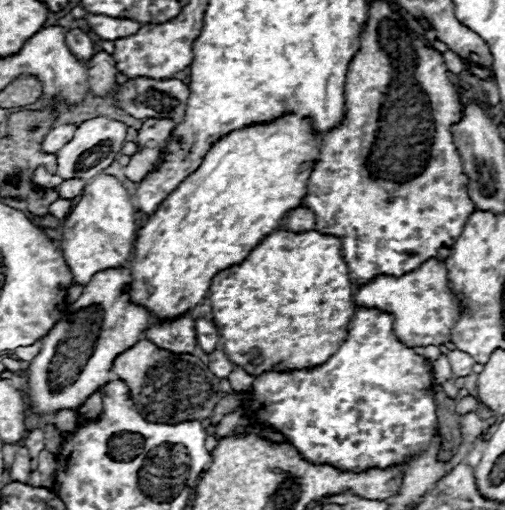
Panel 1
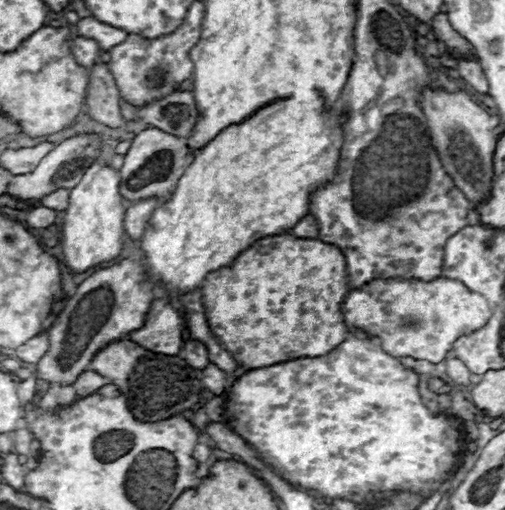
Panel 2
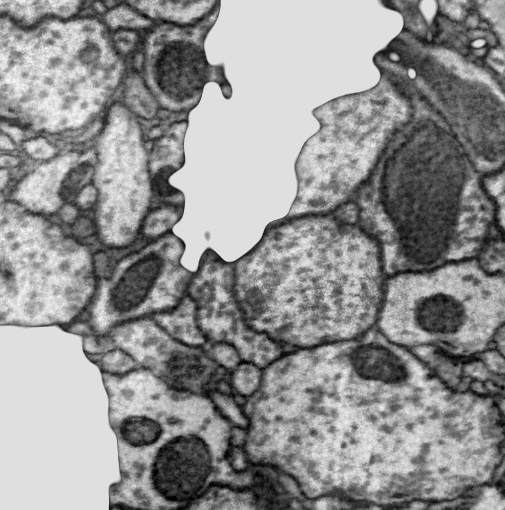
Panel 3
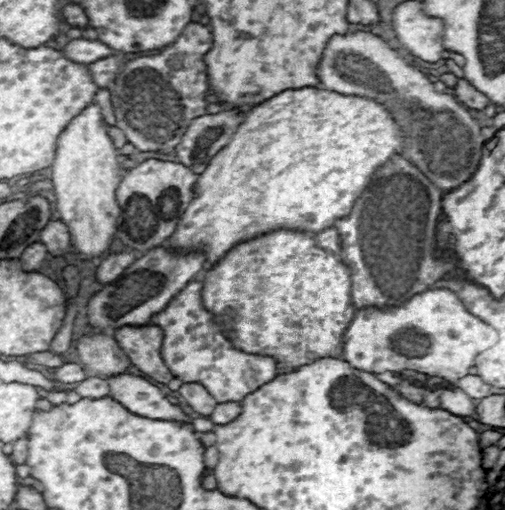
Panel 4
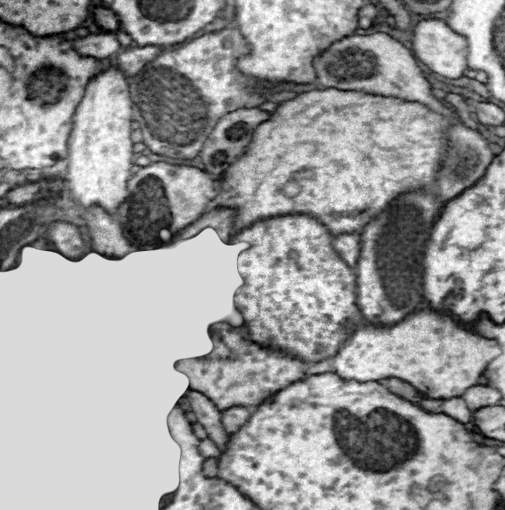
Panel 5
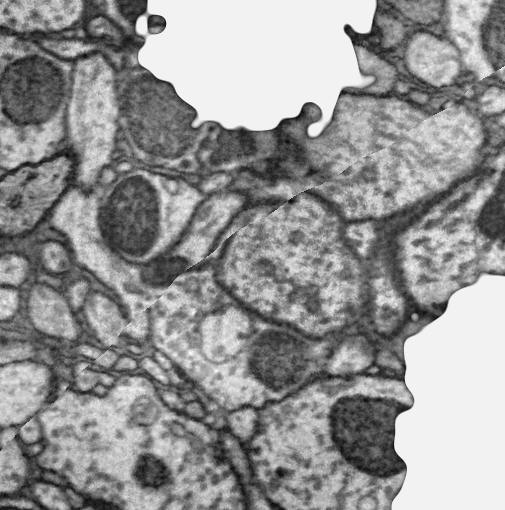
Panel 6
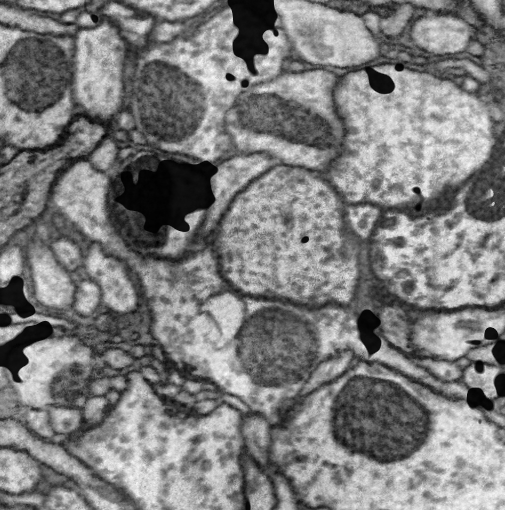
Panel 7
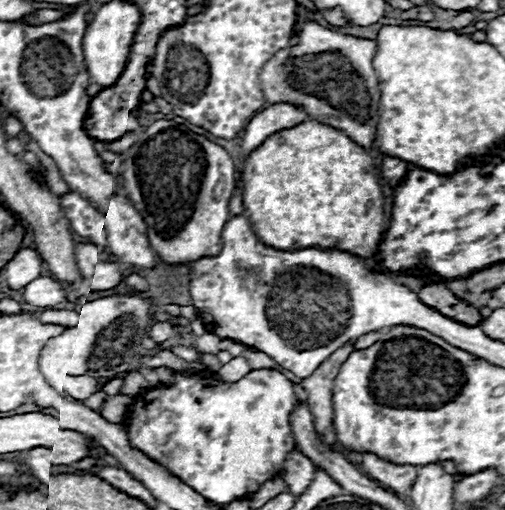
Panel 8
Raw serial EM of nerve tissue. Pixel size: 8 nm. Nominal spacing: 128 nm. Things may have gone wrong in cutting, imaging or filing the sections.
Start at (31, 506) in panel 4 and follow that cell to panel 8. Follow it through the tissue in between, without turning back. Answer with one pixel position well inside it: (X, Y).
(118, 477)

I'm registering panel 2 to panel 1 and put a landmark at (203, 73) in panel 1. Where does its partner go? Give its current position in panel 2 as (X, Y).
(199, 78)

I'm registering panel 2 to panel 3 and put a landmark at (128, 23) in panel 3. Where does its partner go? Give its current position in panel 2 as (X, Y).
(98, 35)

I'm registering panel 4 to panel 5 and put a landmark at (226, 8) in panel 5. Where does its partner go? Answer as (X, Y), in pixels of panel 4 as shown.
(206, 9)

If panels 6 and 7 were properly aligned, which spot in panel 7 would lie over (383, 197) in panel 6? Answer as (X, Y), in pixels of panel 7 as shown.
(374, 179)

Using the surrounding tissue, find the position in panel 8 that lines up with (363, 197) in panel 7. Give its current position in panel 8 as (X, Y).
(385, 152)

